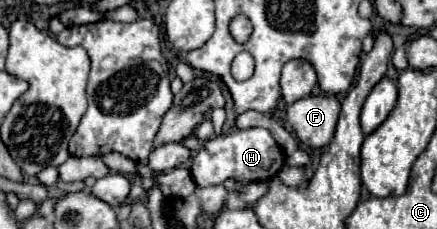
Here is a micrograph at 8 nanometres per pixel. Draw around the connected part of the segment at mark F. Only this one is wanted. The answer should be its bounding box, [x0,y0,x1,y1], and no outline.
[286,95,340,149]

